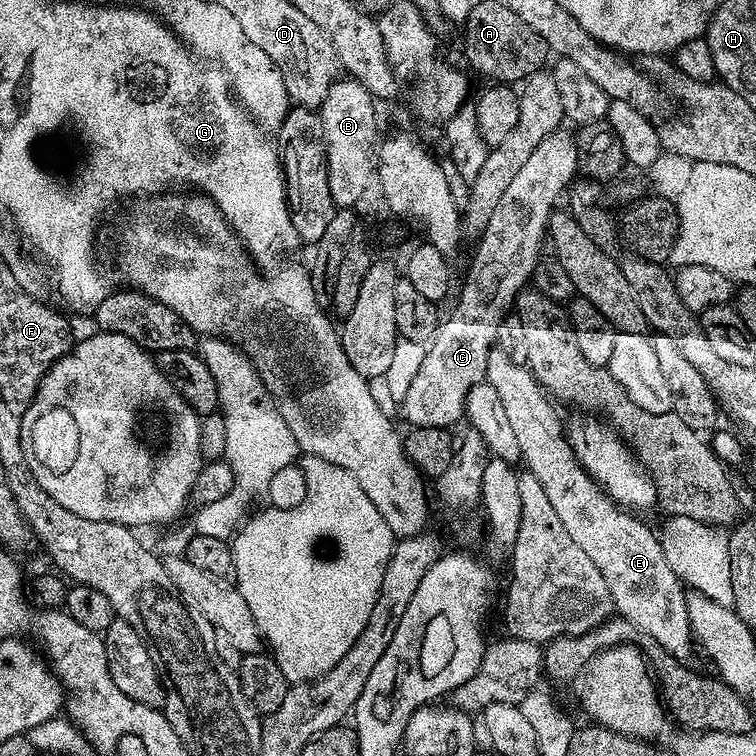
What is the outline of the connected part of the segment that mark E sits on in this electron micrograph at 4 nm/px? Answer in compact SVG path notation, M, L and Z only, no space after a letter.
M493 347L492 351L488 353L488 361L486 362L486 374L484 380L495 389L499 395L499 400L502 401L506 416L510 418L511 429L514 430L515 437L518 438L518 450L520 451L520 460L523 467L527 471L534 474L534 478L538 478L538 483L542 486L542 490L546 493L546 499L549 500L550 506L554 506L554 514L558 514L562 526L566 526L566 534L570 534L570 538L574 538L581 550L586 553L586 558L590 558L590 562L594 562L594 566L598 566L598 574L602 574L602 578L606 578L606 586L612 595L612 607L623 619L626 619L639 630L641 636L649 636L654 638L654 642L658 642L658 646L662 646L662 650L666 650L674 658L682 661L689 659L692 648L694 652L694 641L692 638L692 631L690 630L690 620L688 618L688 599L686 597L685 589L682 587L682 581L676 577L674 570L670 566L670 562L666 562L666 554L660 545L660 537L655 531L651 532L646 525L643 524L643 519L637 518L633 513L623 509L620 505L614 503L611 498L604 493L604 489L593 480L592 475L586 471L576 459L572 444L567 438L565 425L560 425L560 420L556 417L556 412L552 409L550 398L548 394L541 388L539 382L533 378L532 371L526 366L517 366L514 362L510 362L510 358L506 358L506 354L502 354L500 347Z

